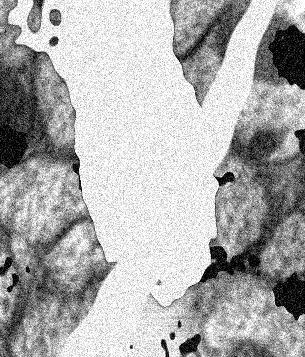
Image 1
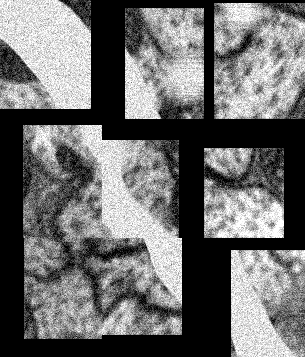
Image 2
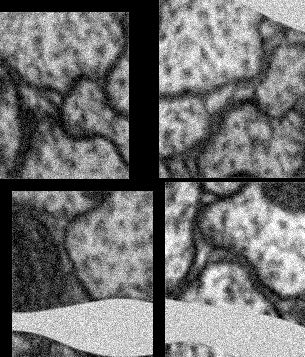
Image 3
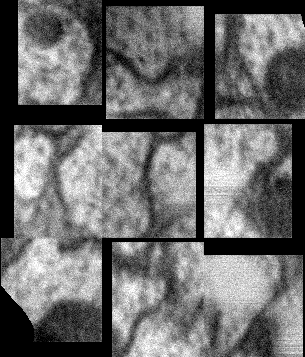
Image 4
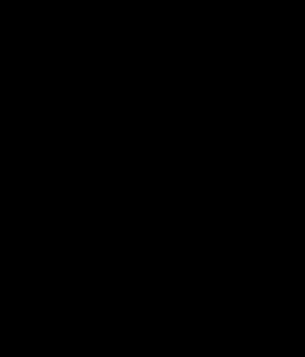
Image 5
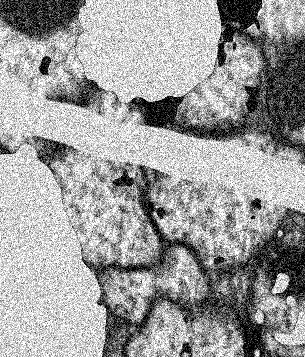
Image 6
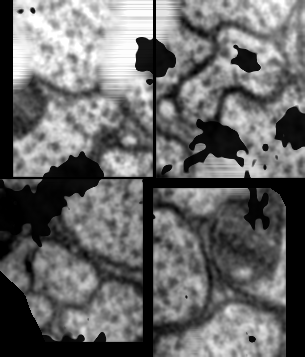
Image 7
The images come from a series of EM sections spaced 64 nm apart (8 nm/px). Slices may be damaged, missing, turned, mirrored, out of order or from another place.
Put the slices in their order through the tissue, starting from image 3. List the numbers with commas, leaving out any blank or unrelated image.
3, 6, 4, 1, 7, 2

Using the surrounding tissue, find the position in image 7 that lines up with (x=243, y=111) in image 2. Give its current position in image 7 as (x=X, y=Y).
(x=163, y=287)

